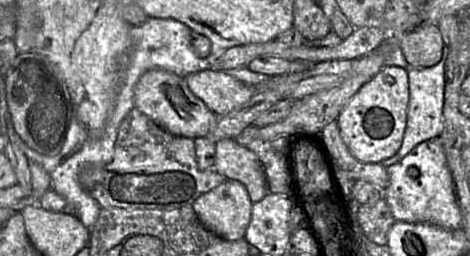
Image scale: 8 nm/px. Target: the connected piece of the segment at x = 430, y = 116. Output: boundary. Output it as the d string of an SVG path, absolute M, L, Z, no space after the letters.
M444 45L441 60L435 66L426 69L409 68L409 102L403 142L400 149L394 156L380 162L382 166L389 167L400 162L417 145L429 139L439 137L442 133L445 88L445 62L448 54L449 47L446 47Z

